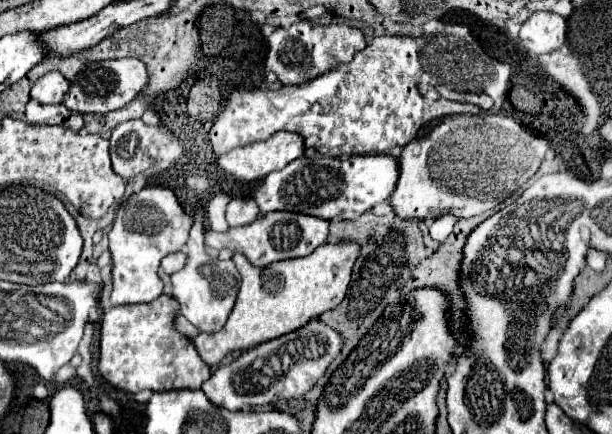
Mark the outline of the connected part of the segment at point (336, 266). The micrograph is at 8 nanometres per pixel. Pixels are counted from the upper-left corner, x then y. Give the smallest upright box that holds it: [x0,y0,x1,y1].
[194,244,360,366]

